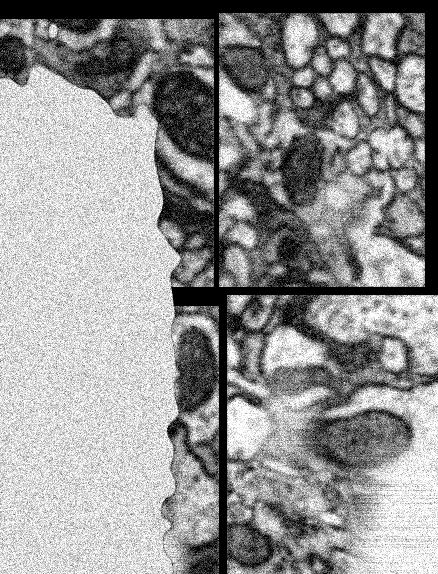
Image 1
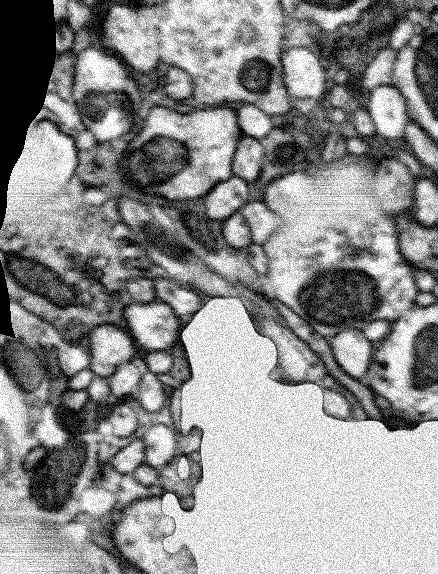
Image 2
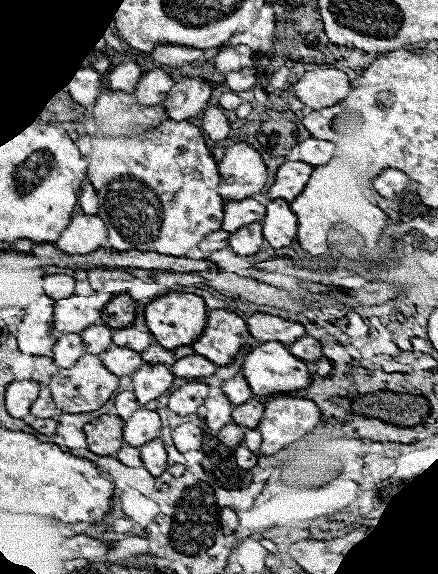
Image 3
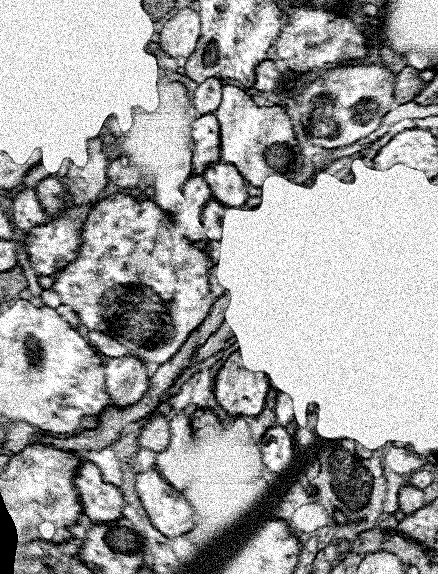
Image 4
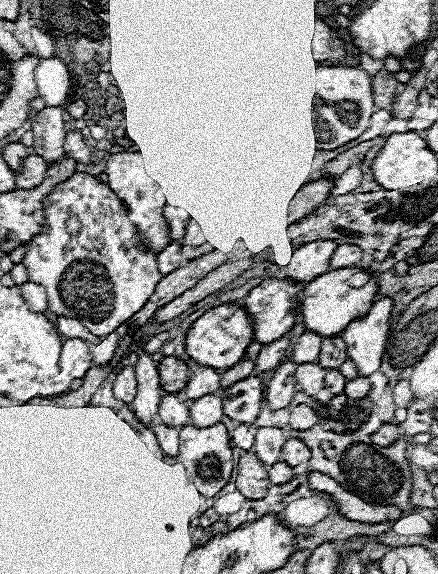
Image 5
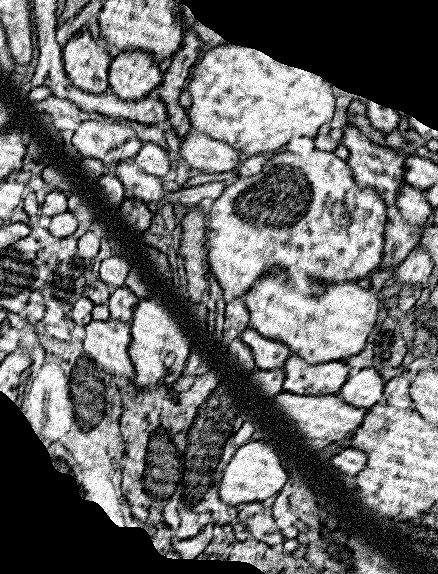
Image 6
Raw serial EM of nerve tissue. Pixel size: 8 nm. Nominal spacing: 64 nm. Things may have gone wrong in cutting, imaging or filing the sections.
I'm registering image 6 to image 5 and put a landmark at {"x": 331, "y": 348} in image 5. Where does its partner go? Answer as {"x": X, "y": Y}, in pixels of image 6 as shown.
{"x": 127, "y": 306}

